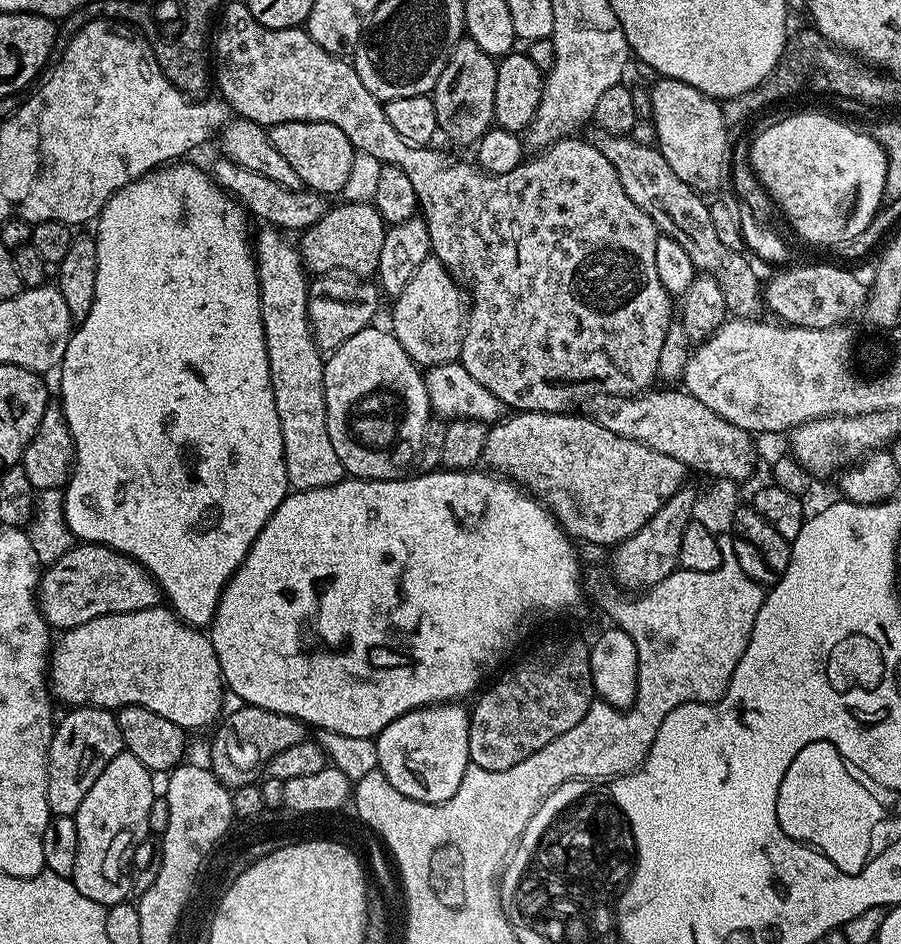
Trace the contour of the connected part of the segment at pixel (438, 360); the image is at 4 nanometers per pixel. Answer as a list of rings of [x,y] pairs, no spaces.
[[[429,254],[406,282],[400,296],[395,297],[396,306],[390,311],[393,320],[392,335],[406,350],[406,354],[421,369],[437,368],[439,364],[455,364],[460,359],[462,342],[464,341],[464,326],[466,323],[466,296],[460,293],[456,280],[447,264],[443,264],[434,254]]]

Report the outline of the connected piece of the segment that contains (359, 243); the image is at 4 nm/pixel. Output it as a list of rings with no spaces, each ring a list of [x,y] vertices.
[[[340,202],[337,208],[329,207],[323,216],[303,229],[298,247],[306,261],[309,273],[319,274],[330,270],[350,270],[360,276],[371,277],[379,266],[386,223],[372,202]]]

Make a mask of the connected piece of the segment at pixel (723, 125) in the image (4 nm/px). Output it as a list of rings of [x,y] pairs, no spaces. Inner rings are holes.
[[[660,78],[657,81],[652,88],[652,112],[656,115],[655,143],[658,149],[665,156],[674,173],[678,174],[678,178],[693,191],[699,194],[719,193],[722,188],[720,183],[724,180],[724,171],[728,168],[728,131],[730,131],[730,125],[724,120],[721,105],[713,97],[698,91],[697,88],[691,88],[689,84],[667,78]]]

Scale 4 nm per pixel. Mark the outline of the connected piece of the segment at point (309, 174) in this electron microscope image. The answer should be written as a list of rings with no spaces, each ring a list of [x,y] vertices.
[[[286,120],[273,124],[267,129],[269,142],[290,162],[294,174],[302,178],[304,188],[325,197],[343,193],[346,178],[350,174],[350,162],[354,162],[357,151],[352,147],[350,138],[330,122],[317,120]]]

